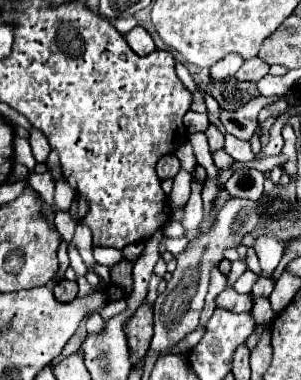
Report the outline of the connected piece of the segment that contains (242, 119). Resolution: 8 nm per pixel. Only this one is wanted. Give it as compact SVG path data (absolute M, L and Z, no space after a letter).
M281 96L253 97L245 105L241 105L235 111L219 109L219 119L225 125L225 131L239 137L239 139L251 139L255 127L257 127L257 115L259 111Z

